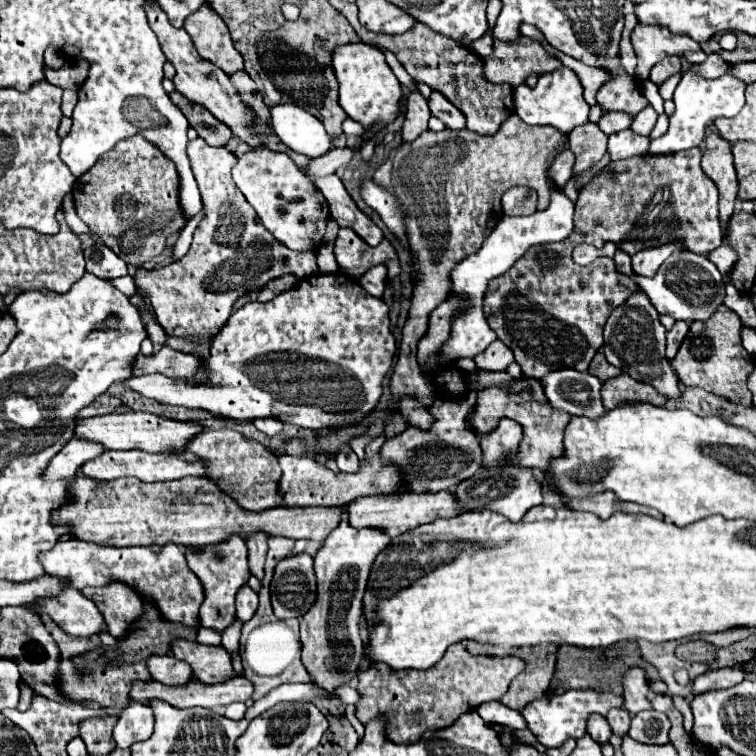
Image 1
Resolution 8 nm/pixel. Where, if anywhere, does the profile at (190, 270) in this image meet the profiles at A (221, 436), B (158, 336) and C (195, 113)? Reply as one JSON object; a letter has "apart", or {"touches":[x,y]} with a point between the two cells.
{"A":"apart","B":{"touches":[160,326]},"C":{"touches":[208,143]}}

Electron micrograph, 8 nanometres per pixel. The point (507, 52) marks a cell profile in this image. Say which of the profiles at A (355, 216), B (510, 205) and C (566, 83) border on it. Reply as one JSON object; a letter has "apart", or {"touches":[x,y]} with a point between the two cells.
{"A":"apart","B":"apart","C":{"touches":[551,71]}}

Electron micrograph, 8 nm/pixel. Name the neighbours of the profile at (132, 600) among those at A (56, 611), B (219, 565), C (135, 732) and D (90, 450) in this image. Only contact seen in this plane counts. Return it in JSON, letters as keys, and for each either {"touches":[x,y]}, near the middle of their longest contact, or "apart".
{"A":{"touches":[97,608]},"B":"apart","C":"apart","D":"apart"}

